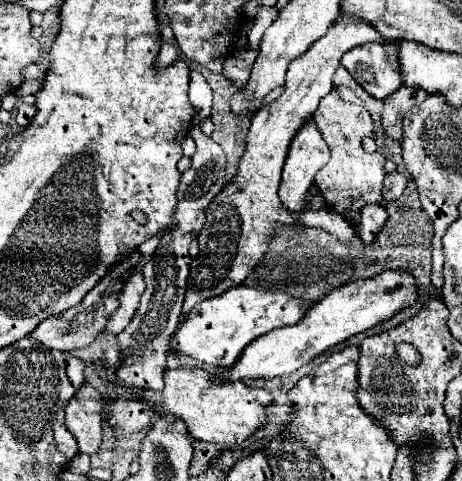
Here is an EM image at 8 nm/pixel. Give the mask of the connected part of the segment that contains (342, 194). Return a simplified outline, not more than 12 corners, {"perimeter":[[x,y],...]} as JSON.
{"perimeter":[[334,89],[314,113],[330,147],[316,173],[326,207],[352,227],[382,197],[386,155],[368,153],[370,113]]}

